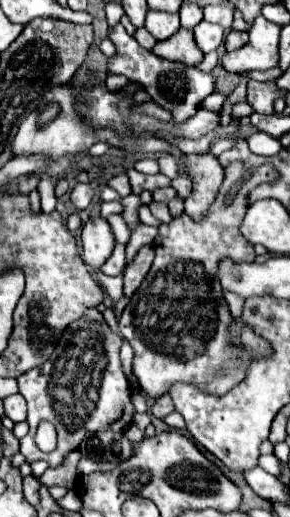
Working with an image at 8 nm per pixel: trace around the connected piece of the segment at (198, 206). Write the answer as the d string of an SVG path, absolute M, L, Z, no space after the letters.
M209 152L201 156L185 156L185 164L193 174L193 192L185 198L185 214L195 222L201 222L219 194L223 168Z

